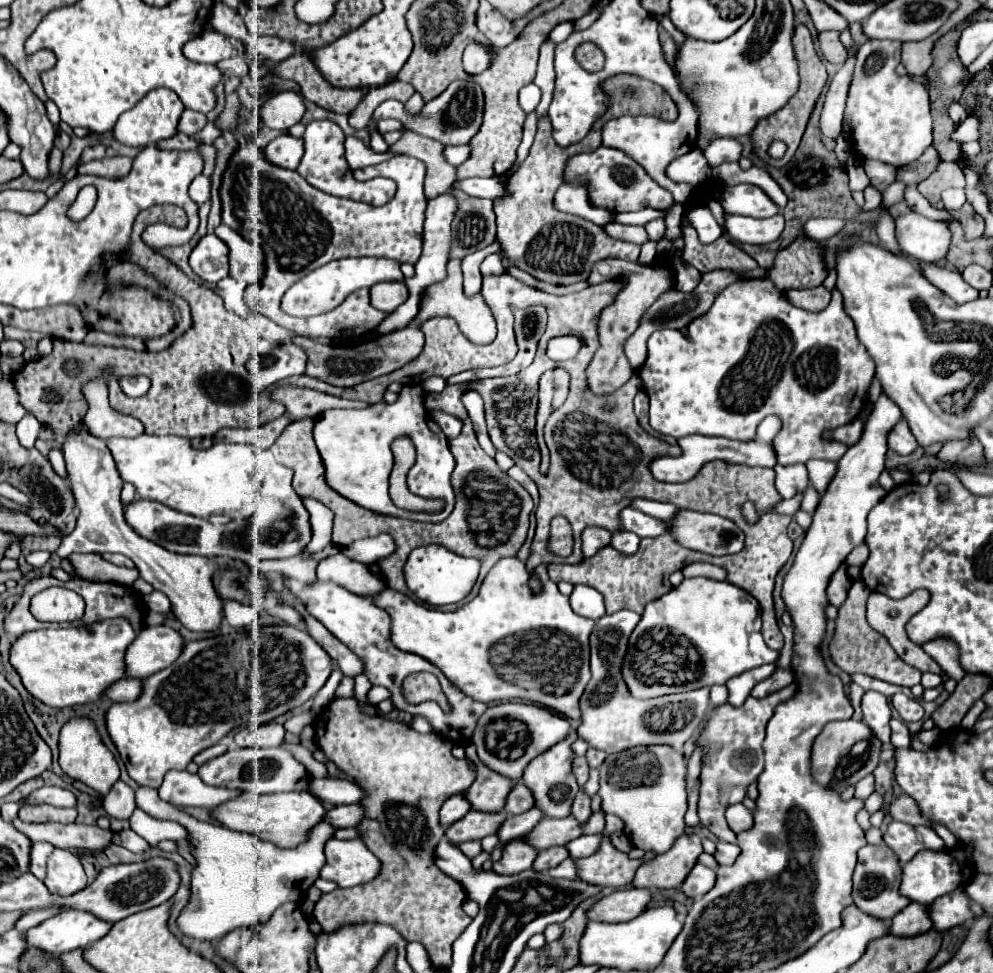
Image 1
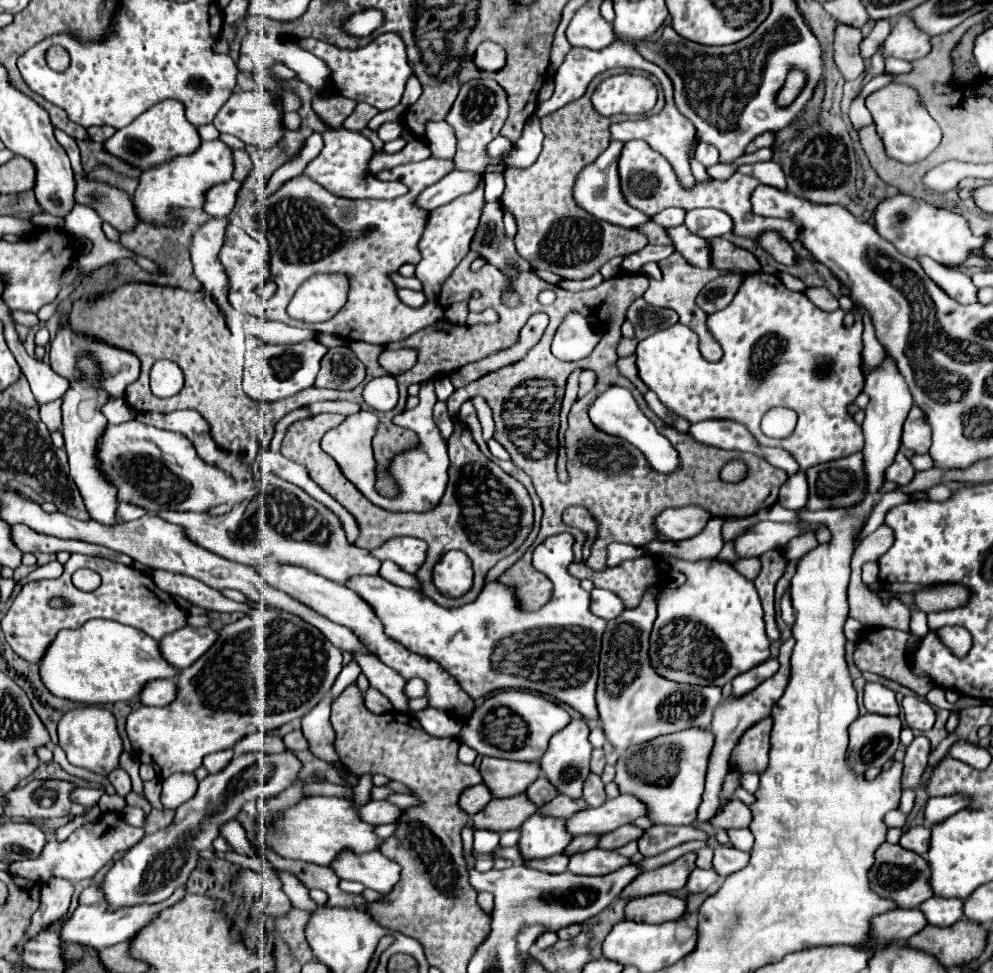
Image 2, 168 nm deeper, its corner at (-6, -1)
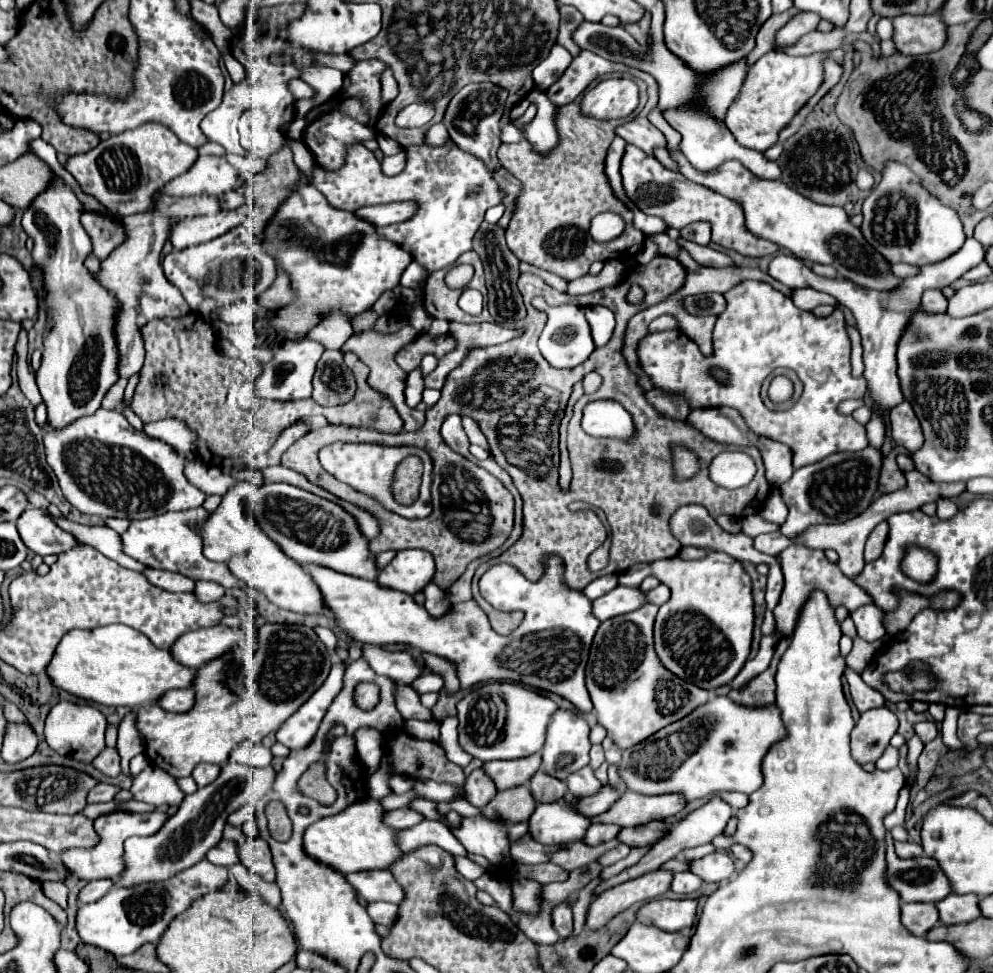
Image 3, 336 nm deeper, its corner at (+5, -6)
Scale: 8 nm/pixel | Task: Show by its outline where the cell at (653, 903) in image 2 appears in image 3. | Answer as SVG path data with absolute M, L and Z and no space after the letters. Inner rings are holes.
M654 899L638 909L636 921L642 925L658 927L662 931L680 931L694 923L696 905L696 899Z

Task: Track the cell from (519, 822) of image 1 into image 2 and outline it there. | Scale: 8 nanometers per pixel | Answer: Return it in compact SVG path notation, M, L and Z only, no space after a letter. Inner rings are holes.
M559 794L553 802L545 804L543 808L539 808L539 814L547 814L547 816L557 816L557 818L571 818L575 812L581 812L589 808L589 804L583 802L583 798L579 800L571 800L569 796Z

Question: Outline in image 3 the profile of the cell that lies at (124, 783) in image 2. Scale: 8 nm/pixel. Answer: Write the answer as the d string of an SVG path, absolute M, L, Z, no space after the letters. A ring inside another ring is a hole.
M104 749L104 753L100 753L100 757L96 757L94 767L104 773L106 777L118 777L120 775L120 755L116 749Z

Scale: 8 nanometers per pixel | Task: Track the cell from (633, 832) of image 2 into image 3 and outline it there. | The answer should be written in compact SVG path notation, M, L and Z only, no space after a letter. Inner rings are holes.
M652 821L652 823L646 823L646 825L638 825L638 827L628 827L628 829L622 829L618 833L618 841L624 843L624 845L630 845L630 847L644 847L644 845L652 845L656 843L664 831L668 827L660 821Z

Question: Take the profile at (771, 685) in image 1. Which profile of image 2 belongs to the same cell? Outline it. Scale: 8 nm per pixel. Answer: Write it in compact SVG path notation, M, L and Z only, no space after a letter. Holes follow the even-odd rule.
M791 636L789 640L785 640L781 644L781 668L777 670L777 674L773 674L767 682L761 682L755 690L743 694L743 696L729 696L725 698L717 710L715 710L715 716L713 716L713 724L711 724L711 730L715 734L715 748L713 748L713 754L711 754L711 762L709 762L709 770L707 770L707 784L705 784L705 792L703 792L703 802L699 804L699 814L697 814L697 820L701 822L707 822L711 816L715 816L715 812L719 810L721 806L721 786L723 786L723 776L727 774L727 762L729 762L729 756L735 748L735 744L739 742L739 736L743 736L743 732L751 726L755 726L759 720L765 720L769 718L771 714L771 708L773 704L783 696L785 688L787 688L787 680L789 680L789 658L791 658L791 652L793 652L793 646L795 646L795 638Z

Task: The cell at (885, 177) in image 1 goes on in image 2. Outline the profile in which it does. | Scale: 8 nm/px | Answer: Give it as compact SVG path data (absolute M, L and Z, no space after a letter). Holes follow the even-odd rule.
M917 258L921 268L925 270L925 274L939 286L943 288L943 292L947 292L947 296L951 296L953 300L957 300L959 304L973 304L977 302L977 288L973 286L971 278L959 270L949 270L945 266L941 266L939 262L931 260L931 258Z

